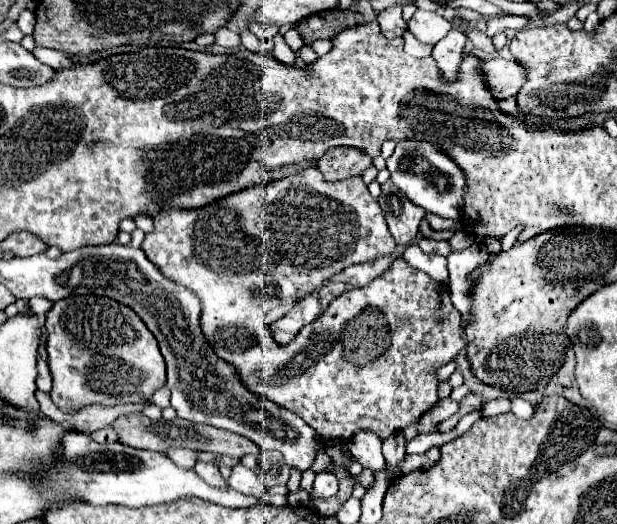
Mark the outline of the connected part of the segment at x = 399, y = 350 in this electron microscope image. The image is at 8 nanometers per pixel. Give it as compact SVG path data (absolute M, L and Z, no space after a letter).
M312 162L312 164L302 166L300 170L284 176L284 178L278 178L278 180L266 182L266 184L258 184L258 186L252 186L252 188L244 188L242 192L228 194L228 196L216 200L214 204L196 208L196 210L180 210L180 208L160 210L152 216L152 220L154 220L154 232L146 234L146 238L142 242L142 250L146 252L148 260L160 268L160 272L166 278L172 278L172 282L178 282L178 284L194 290L200 296L200 300L202 300L202 328L204 328L204 334L206 334L210 346L214 348L214 352L220 358L224 358L226 362L230 362L232 366L236 366L236 370L238 370L238 374L240 374L240 378L242 378L242 382L246 384L248 390L252 390L254 394L266 396L268 400L276 402L278 406L282 406L286 410L296 412L310 428L314 428L320 434L320 438L324 438L324 440L336 440L336 438L338 440L350 440L360 430L370 430L370 432L378 434L380 440L386 440L394 432L400 432L400 430L408 428L410 424L418 422L420 416L424 412L428 412L440 400L438 398L440 380L436 378L436 370L440 366L448 364L450 360L454 360L456 354L464 348L462 332L460 332L462 330L462 318L460 318L460 312L456 312L456 308L452 306L448 288L444 284L432 280L428 274L412 268L402 256L394 258L392 264L388 266L388 270L382 276L374 278L364 288L352 290L350 294L342 294L342 296L334 298L328 304L328 308L320 314L320 318L316 318L312 324L306 324L296 334L296 338L292 342L288 342L286 346L278 344L272 338L270 326L276 320L280 320L298 300L308 296L312 290L320 288L322 280L328 280L330 276L342 272L344 268L348 268L352 264L362 264L362 262L368 262L368 258L374 260L376 256L384 256L384 254L394 252L396 242L392 240L392 234L388 232L384 212L382 212L380 204L370 196L368 188L366 188L366 184L360 176L340 180L340 182L328 182L320 174L318 166Z

